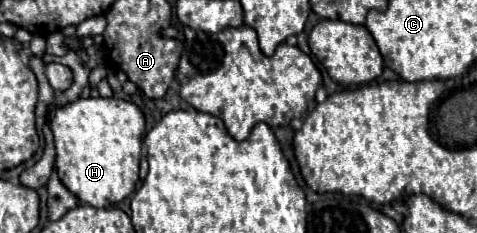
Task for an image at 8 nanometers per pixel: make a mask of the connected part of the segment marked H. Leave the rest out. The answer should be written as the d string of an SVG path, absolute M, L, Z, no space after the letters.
M78 98L64 108L58 108L52 118L52 134L56 144L56 170L62 184L80 200L94 208L108 208L122 202L134 192L138 184L138 160L142 150L142 136L146 130L140 108L122 98Z

